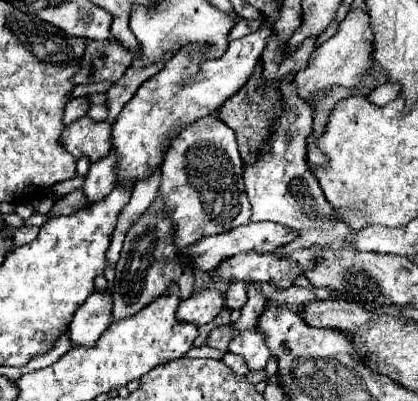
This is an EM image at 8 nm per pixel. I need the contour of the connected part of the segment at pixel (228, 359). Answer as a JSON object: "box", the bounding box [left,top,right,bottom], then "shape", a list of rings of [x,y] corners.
{"box":[221,353,247,375],"shape":[[[225,353],[221,357],[221,361],[235,373],[235,375],[247,375],[247,365],[243,363],[243,359],[239,359],[239,355],[231,355],[231,353]]]}

